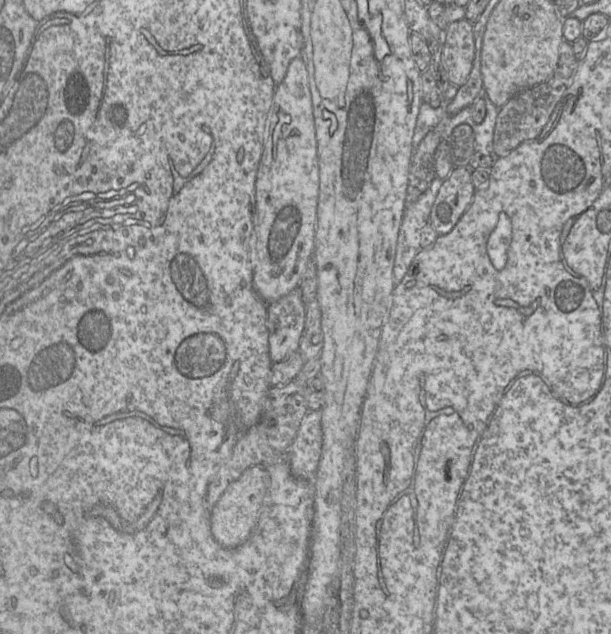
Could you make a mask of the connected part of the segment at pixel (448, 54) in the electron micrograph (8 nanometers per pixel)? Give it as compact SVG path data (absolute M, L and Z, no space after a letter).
M465 18L452 21L444 31L442 63L451 84L464 85L475 58L473 24Z

